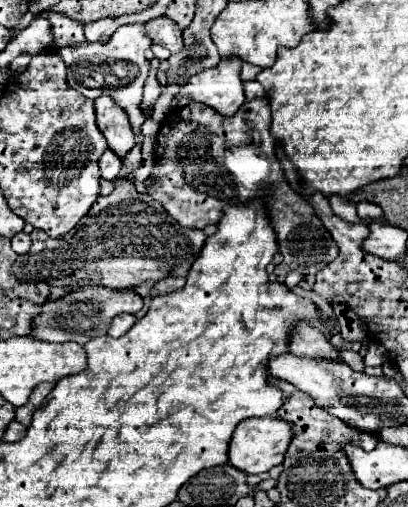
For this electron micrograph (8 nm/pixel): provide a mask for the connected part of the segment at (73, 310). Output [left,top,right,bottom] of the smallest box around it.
[30,286,142,346]

